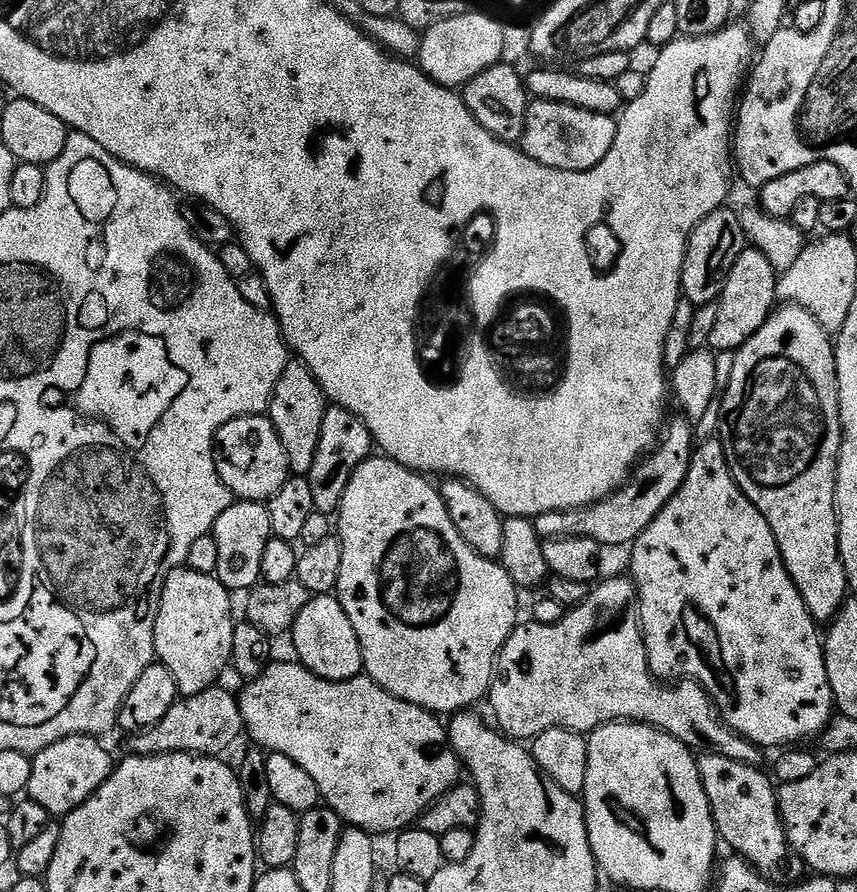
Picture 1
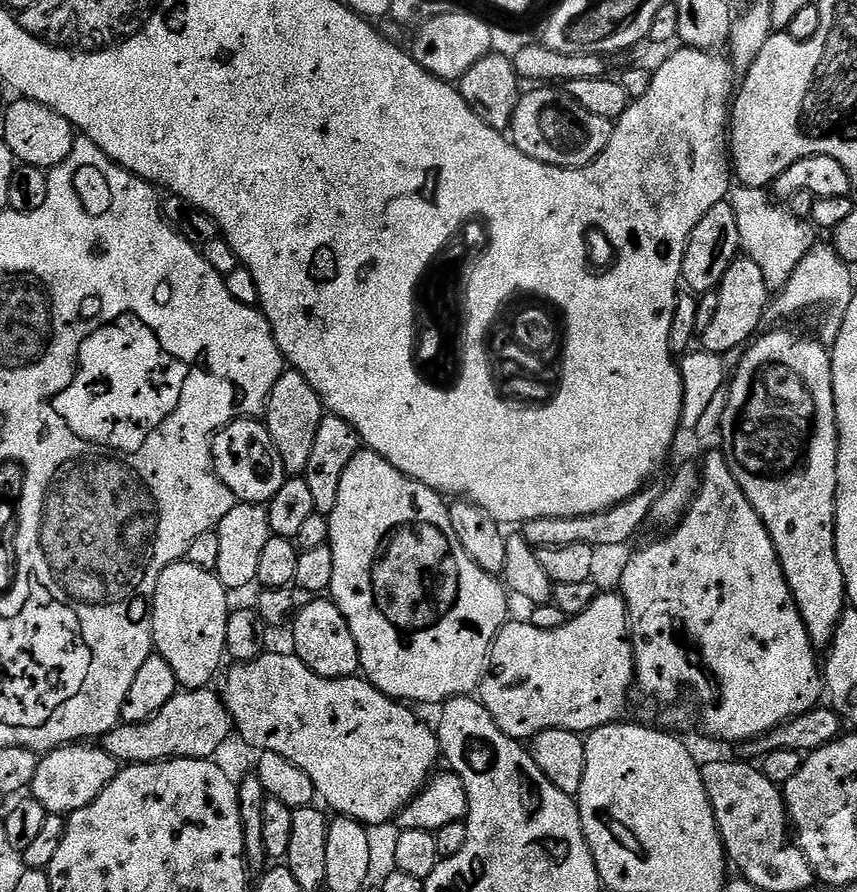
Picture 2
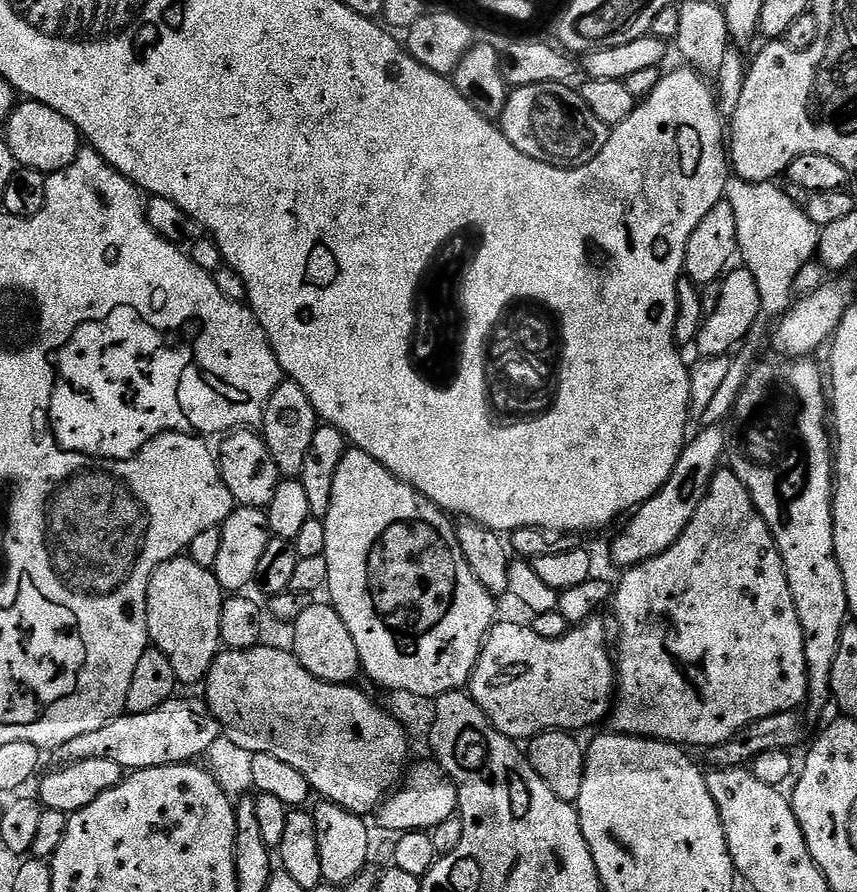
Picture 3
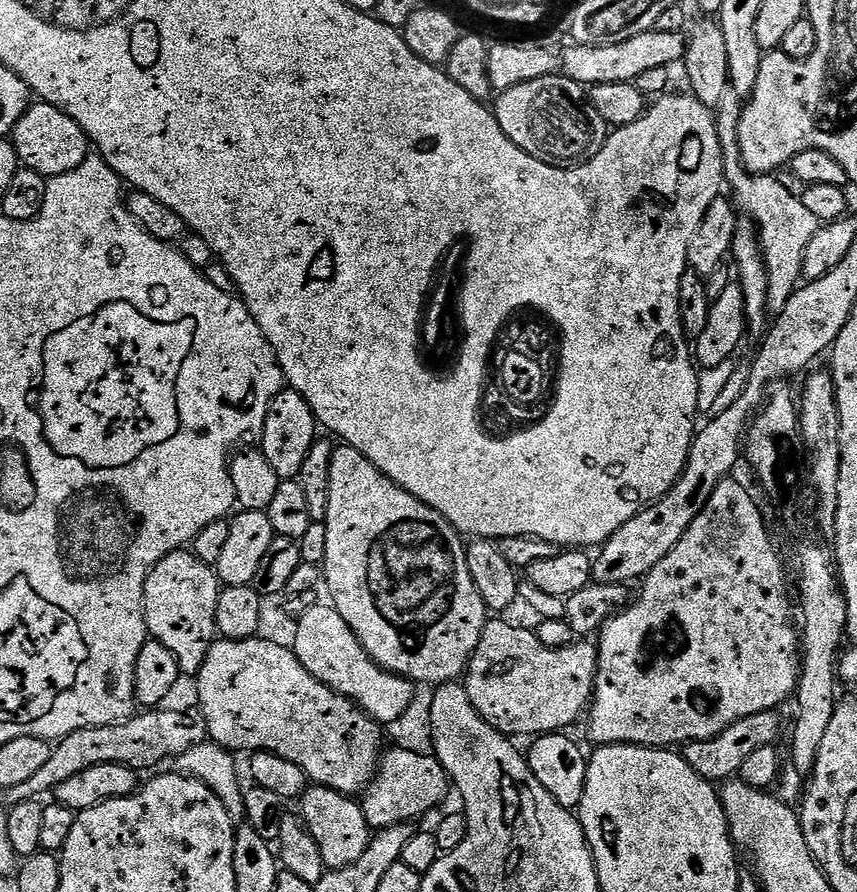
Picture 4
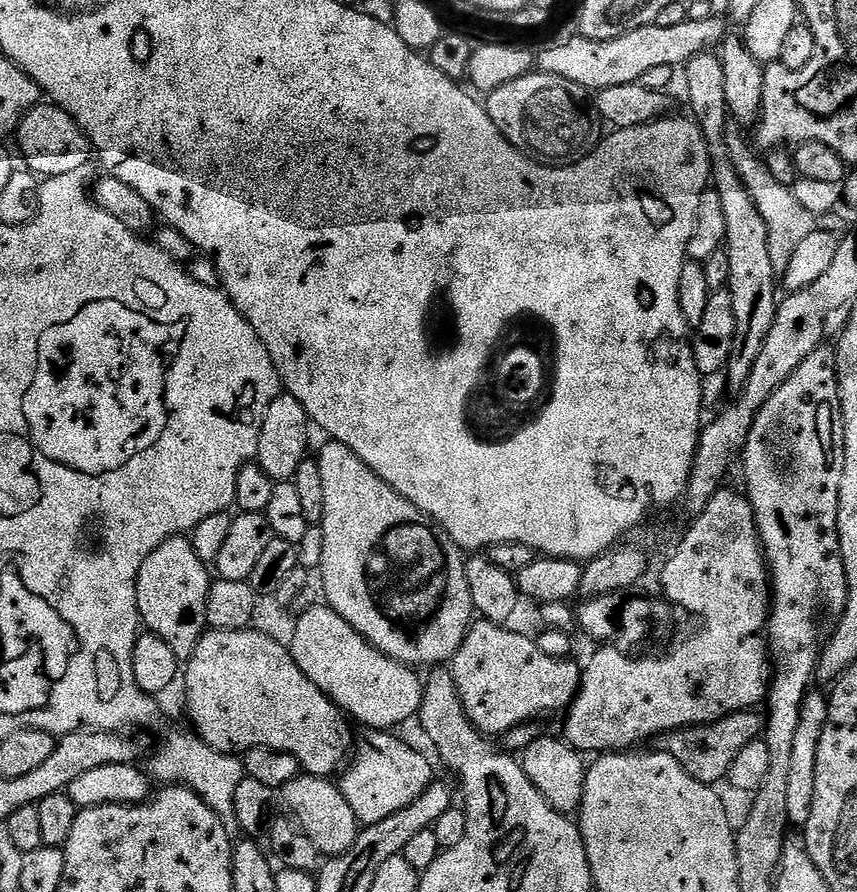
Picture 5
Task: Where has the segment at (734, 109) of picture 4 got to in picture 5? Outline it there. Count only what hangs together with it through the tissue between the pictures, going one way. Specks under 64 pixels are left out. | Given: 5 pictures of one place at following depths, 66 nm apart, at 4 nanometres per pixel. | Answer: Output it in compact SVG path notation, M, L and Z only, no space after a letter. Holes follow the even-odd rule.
M729 121L725 135L728 156L731 158L731 164L739 170L743 184L749 190L750 196L754 198L755 205L758 206L759 213L766 222L767 238L770 242L770 260L774 263L777 273L782 274L797 252L797 247L802 244L802 239L816 230L816 217L799 205L791 189L782 186L774 178L767 163L761 157L758 158L759 153L749 141L746 142L740 131L742 128L737 121Z

